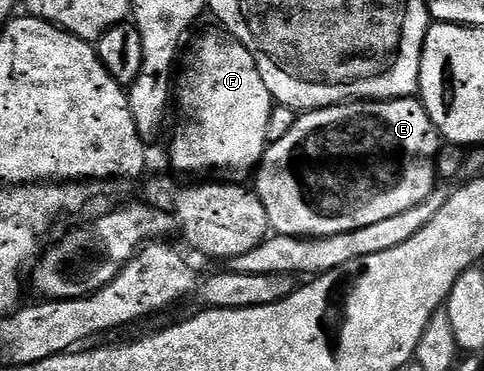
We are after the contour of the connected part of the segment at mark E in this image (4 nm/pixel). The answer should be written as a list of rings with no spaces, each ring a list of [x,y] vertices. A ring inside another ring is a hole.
[[[419,98],[361,99],[359,101],[335,103],[332,107],[319,107],[316,111],[303,112],[297,118],[294,129],[290,129],[290,133],[286,133],[286,137],[282,137],[282,141],[268,144],[264,157],[258,164],[258,170],[255,172],[255,175],[257,175],[254,190],[266,209],[269,228],[275,234],[319,237],[322,235],[350,233],[350,229],[366,229],[366,225],[375,225],[376,222],[383,221],[386,217],[398,217],[398,213],[406,213],[406,209],[414,209],[414,205],[426,201],[426,197],[430,197],[438,187],[436,155],[441,146],[441,136],[438,134],[431,117],[426,113],[424,104],[420,102]]]

